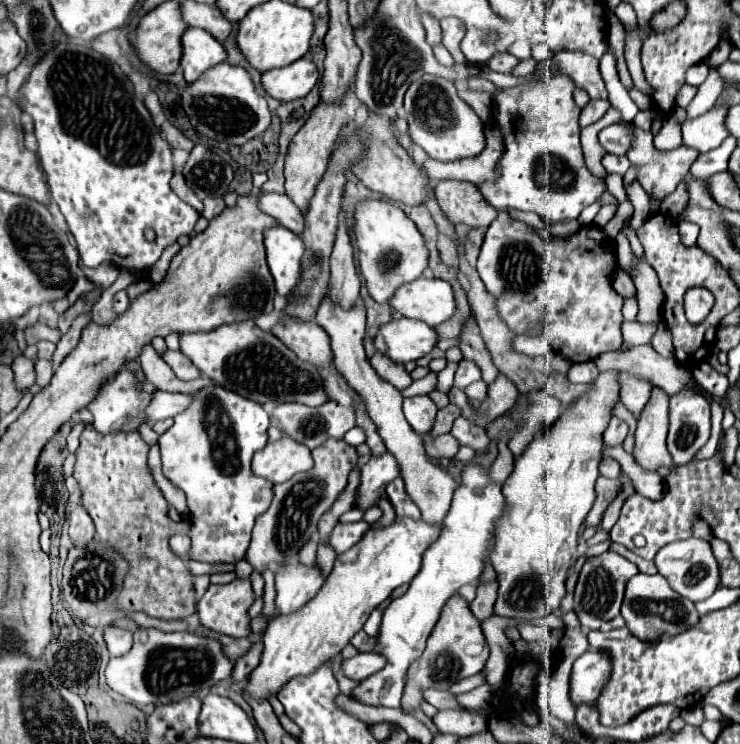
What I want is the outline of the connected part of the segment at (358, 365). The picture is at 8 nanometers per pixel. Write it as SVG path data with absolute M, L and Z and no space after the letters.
M327 292L321 298L315 320L331 338L331 348L333 348L333 356L335 356L333 362L335 362L337 370L343 374L343 378L349 382L349 386L361 396L365 410L369 412L371 420L377 424L377 430L379 430L387 450L397 458L397 462L401 462L401 476L405 478L405 490L409 490L409 496L413 496L413 502L419 506L421 518L425 518L427 522L443 522L443 518L449 510L451 496L453 496L453 486L457 486L457 482L443 468L439 468L431 460L427 460L421 436L413 432L413 428L409 426L409 422L405 420L405 416L401 412L403 398L401 398L399 390L395 386L383 382L377 376L377 372L373 370L373 366L367 362L365 348L363 348L363 336L365 336L365 306L363 306L363 302L357 300L355 306L343 308L341 304L333 302Z

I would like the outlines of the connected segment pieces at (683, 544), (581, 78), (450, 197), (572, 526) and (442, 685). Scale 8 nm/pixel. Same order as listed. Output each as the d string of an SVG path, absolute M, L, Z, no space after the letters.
M689 538L689 540L667 544L657 552L655 564L657 564L659 574L669 582L669 586L677 594L681 594L693 602L705 600L717 590L717 562L713 558L709 542L705 542L705 540Z
M559 52L549 64L551 68L559 68L559 72L573 78L577 88L583 88L589 92L591 98L607 100L609 92L605 88L605 82L599 72L599 62L591 54L585 52Z
M439 180L435 184L435 198L453 224L487 228L497 218L497 210L481 198L477 186L471 182Z
M617 370L599 372L589 386L591 388L585 394L563 408L563 414L551 426L551 434L539 432L531 440L525 452L517 456L513 472L503 484L505 498L509 502L509 514L505 514L505 518L501 518L501 526L497 526L497 546L493 548L491 558L499 582L495 614L515 620L537 620L557 610L561 598L565 596L567 572L579 558L579 528L595 500L595 480L599 478L599 464L603 458L603 432L621 400L621 382Z
M453 596L445 604L445 610L441 612L441 618L427 640L425 652L409 666L407 686L403 694L403 710L407 712L409 708L419 708L419 702L423 698L421 696L423 688L433 686L439 690L447 690L451 684L459 682L461 678L469 678L481 672L485 668L487 658L489 658L489 646L481 632L481 624L477 622L477 618L473 618L469 604L463 598Z

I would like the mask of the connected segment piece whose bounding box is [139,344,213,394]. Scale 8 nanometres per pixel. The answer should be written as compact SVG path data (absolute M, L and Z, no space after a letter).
M145 344L141 354L139 354L139 362L143 366L143 372L147 376L147 380L159 388L159 390L171 390L171 392L181 392L181 394L191 394L197 392L209 384L213 384L209 378L197 378L193 382L181 382L175 378L173 370L169 368L167 362L163 362L163 358L155 352L155 348L151 344Z

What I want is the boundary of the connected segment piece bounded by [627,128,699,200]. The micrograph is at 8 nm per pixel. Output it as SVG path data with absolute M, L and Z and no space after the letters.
M637 128L637 146L633 146L633 150L629 150L627 158L631 160L631 164L635 166L637 170L637 180L641 182L641 186L645 188L645 192L653 198L659 198L663 200L667 194L671 194L675 190L675 184L681 182L681 178L687 176L689 172L689 166L691 162L699 156L699 152L695 148L689 148L685 144L681 144L679 148L675 150L669 150L669 152L661 152L653 146L653 140L651 140L651 132L643 132Z

